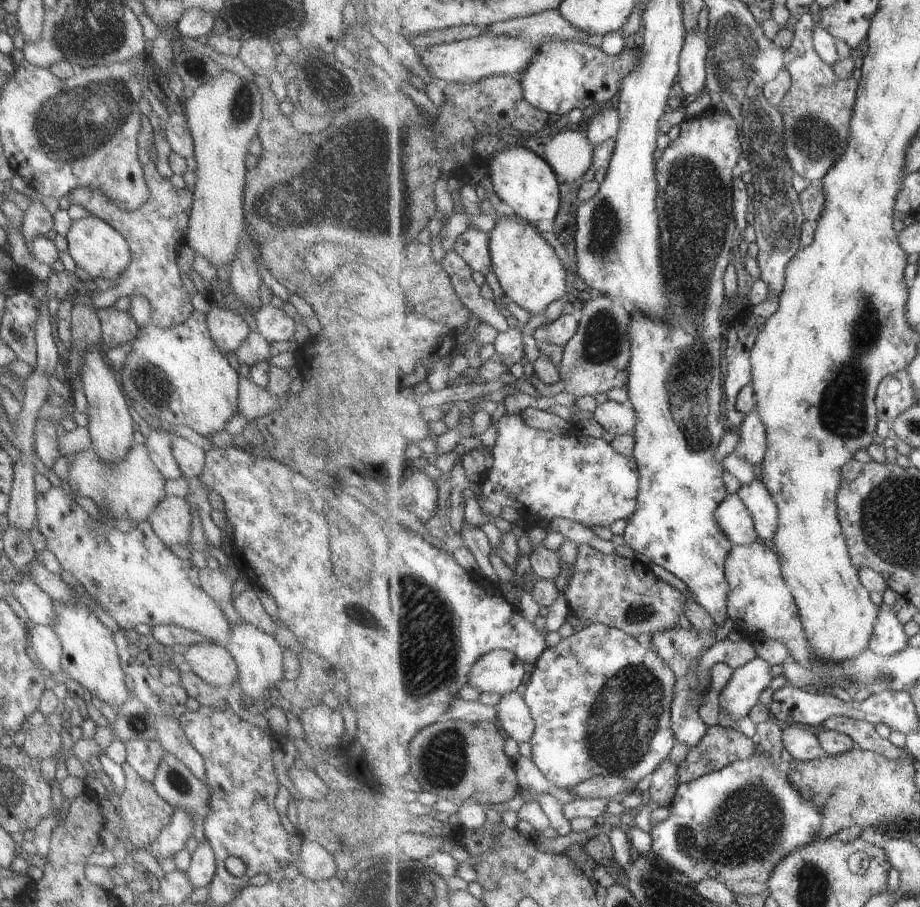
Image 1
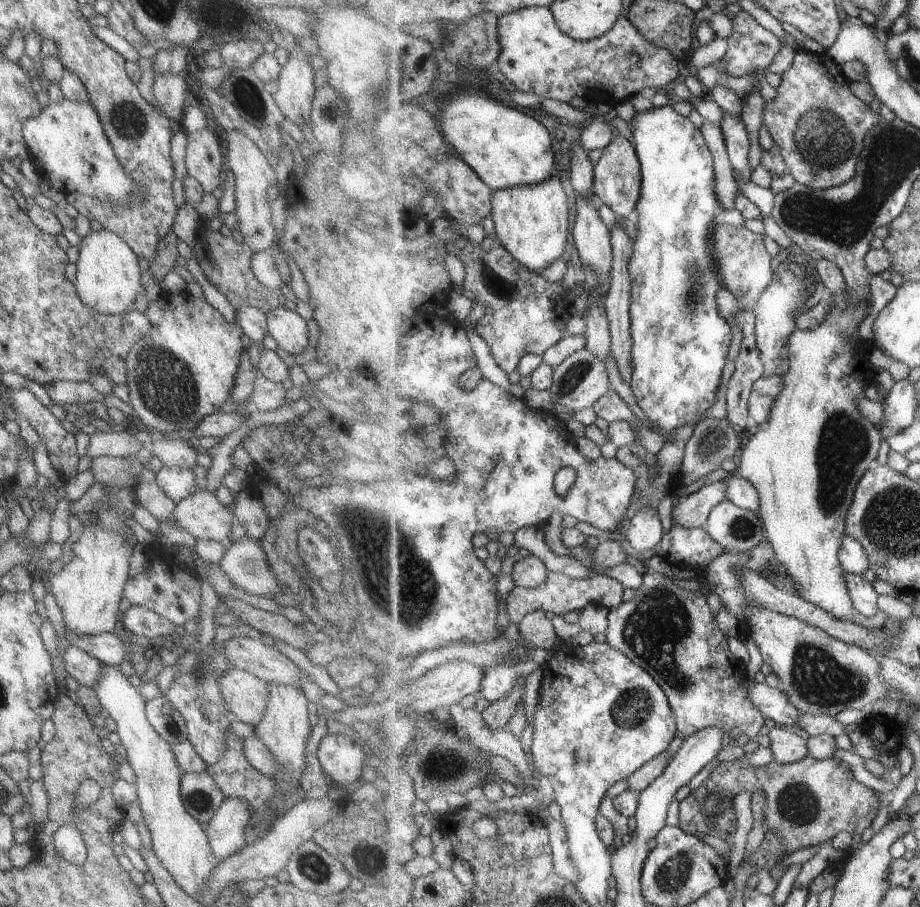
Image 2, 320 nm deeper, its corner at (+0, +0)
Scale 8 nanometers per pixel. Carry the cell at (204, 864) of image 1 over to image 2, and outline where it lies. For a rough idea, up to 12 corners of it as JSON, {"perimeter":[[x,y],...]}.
{"perimeter":[[224,798],[204,831],[221,860],[246,844],[245,802]]}

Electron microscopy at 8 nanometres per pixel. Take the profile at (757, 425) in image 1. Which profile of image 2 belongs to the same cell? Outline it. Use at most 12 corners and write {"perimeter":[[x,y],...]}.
{"perimeter":[[724,480],[681,497],[672,524],[706,527],[727,499]]}

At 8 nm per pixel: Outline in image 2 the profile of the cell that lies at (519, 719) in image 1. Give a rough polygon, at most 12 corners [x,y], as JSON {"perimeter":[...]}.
{"perimeter":[[484,668],[480,696],[495,703],[509,696],[519,680],[517,668]]}

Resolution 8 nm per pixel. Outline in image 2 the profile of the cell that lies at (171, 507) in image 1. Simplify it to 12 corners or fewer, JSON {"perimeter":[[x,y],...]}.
{"perimeter":[[208,491],[175,504],[195,540],[228,539],[234,518]]}

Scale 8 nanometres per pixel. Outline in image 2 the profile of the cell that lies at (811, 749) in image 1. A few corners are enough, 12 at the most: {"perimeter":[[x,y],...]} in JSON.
{"perimeter":[[775,726],[768,734],[779,764],[797,763],[810,755],[799,730]]}

